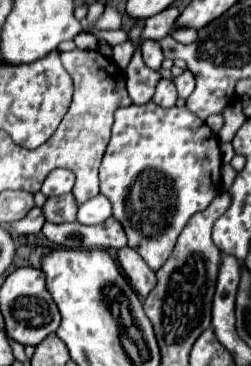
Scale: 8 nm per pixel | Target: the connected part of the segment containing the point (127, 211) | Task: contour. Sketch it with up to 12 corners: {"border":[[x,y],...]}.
{"border":[[186,107],[116,111],[100,165],[152,271],[220,193],[218,137]]}

